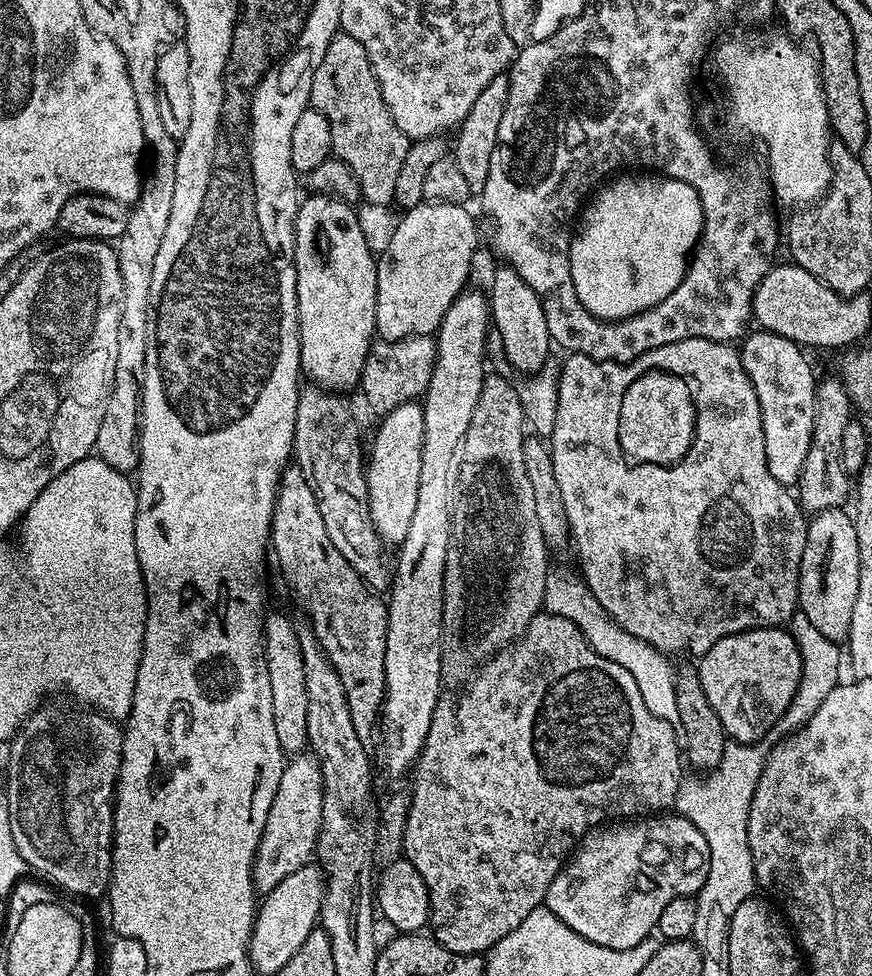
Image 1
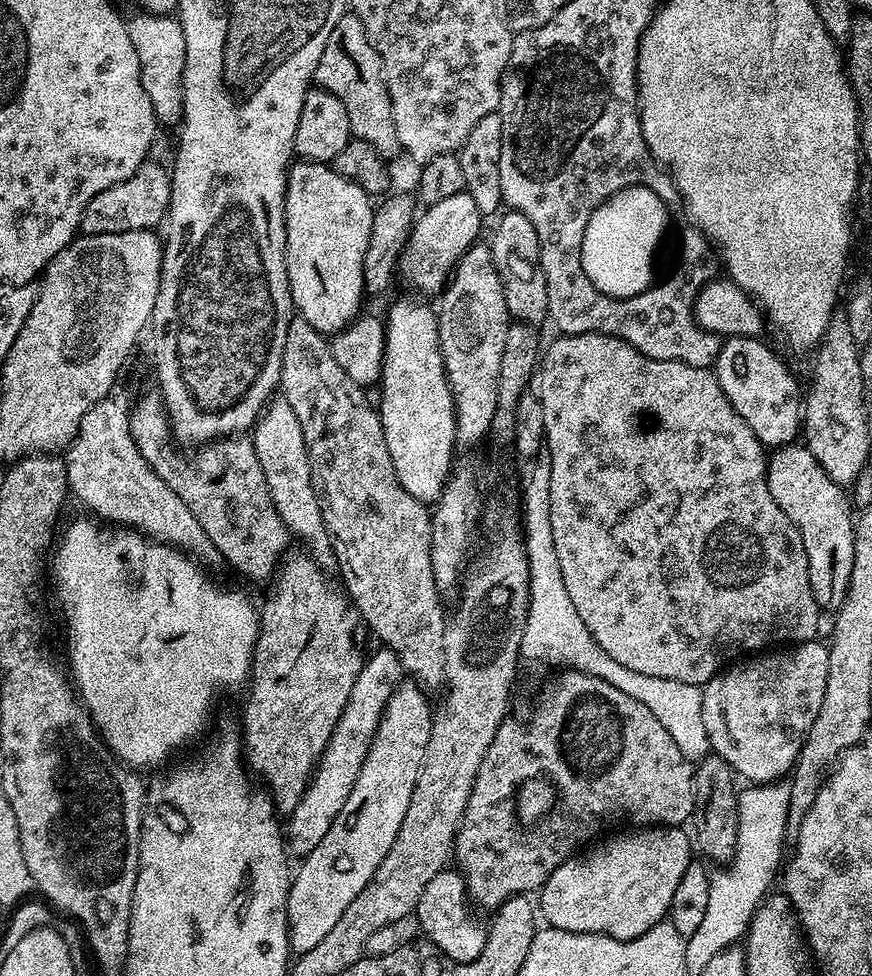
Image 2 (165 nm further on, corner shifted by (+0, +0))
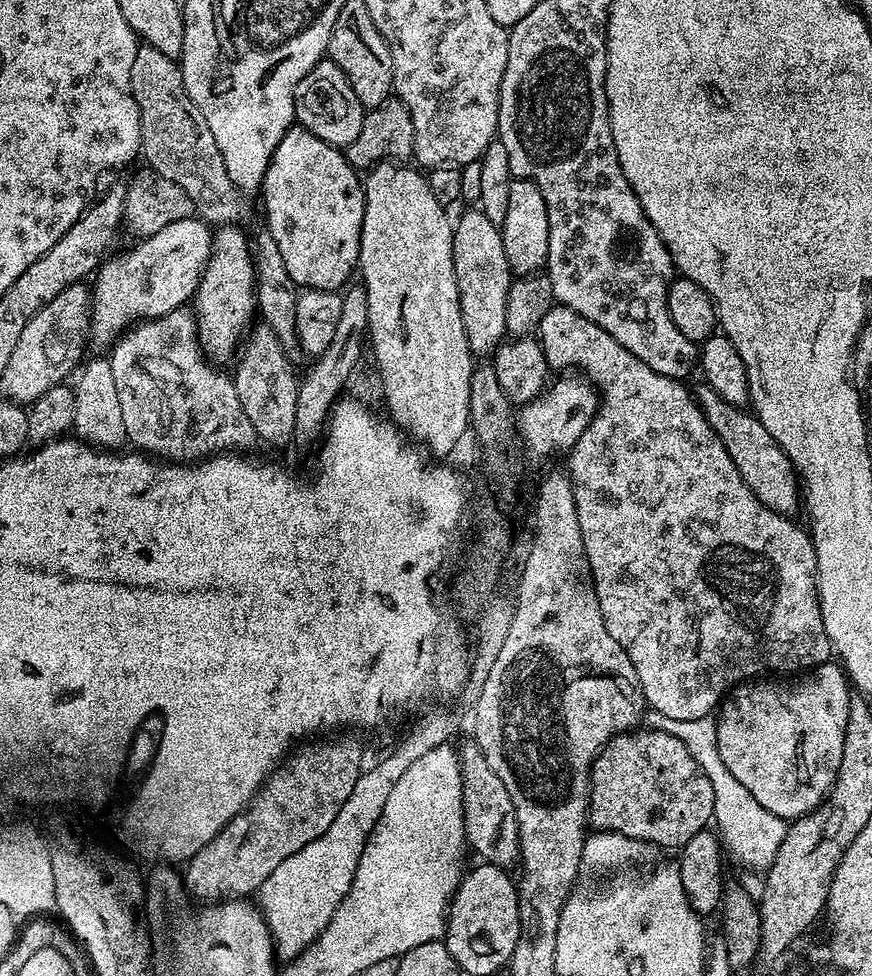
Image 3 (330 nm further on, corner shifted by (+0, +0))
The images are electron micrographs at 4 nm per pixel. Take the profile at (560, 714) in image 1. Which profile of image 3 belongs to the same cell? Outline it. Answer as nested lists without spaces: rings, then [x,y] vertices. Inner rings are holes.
[[[658,726],[643,728],[644,727],[641,727],[639,730],[624,732],[620,736],[615,736],[615,738],[600,751],[598,758],[593,762],[590,824],[593,829],[601,832],[617,832],[618,834],[629,836],[635,840],[643,840],[649,845],[657,844],[660,848],[673,848],[673,850],[679,850],[683,848],[686,842],[690,842],[690,838],[694,838],[694,834],[705,831],[705,829],[713,823],[712,811],[714,810],[714,789],[710,787],[710,778],[706,778],[706,774],[700,772],[698,762],[694,762],[690,750],[686,750],[686,746],[681,740],[674,738],[674,734],[666,734]]]

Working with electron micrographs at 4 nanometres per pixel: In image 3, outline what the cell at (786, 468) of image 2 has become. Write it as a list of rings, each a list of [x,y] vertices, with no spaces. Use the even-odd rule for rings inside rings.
[[[701,386],[700,389],[695,389],[694,395],[696,403],[704,411],[704,417],[726,446],[726,452],[730,454],[734,466],[738,466],[742,482],[750,486],[758,502],[762,502],[770,510],[785,514],[792,514],[795,508],[799,509],[802,504],[802,485],[797,477],[796,468],[782,450],[782,446],[778,446],[778,442],[770,436],[770,430],[762,426],[760,419],[751,411],[720,399],[713,388]]]

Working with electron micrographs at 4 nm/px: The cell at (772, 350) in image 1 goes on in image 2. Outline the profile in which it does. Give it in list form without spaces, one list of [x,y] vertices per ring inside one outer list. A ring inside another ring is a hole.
[[[730,336],[721,343],[714,371],[726,398],[754,430],[765,449],[775,450],[797,443],[804,427],[805,397],[788,364],[756,336]]]

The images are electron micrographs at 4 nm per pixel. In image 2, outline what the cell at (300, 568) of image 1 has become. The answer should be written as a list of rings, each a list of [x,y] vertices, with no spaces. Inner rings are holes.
[[[273,398],[264,405],[264,410],[257,418],[250,432],[254,450],[258,454],[258,462],[262,462],[262,470],[266,474],[266,486],[270,486],[270,494],[278,510],[282,522],[286,522],[289,533],[308,543],[307,551],[312,559],[324,570],[335,569],[338,557],[332,550],[332,539],[324,525],[320,503],[316,497],[316,487],[312,484],[312,471],[306,438],[302,434],[302,426],[298,423],[298,414],[290,402],[283,398]]]

